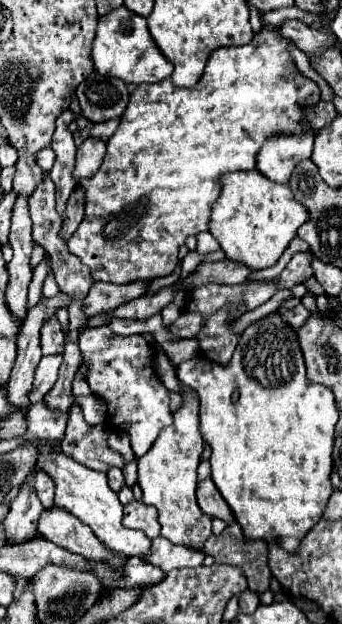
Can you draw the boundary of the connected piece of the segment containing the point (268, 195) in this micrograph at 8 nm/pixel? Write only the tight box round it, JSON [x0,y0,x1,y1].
[209,171,307,269]

